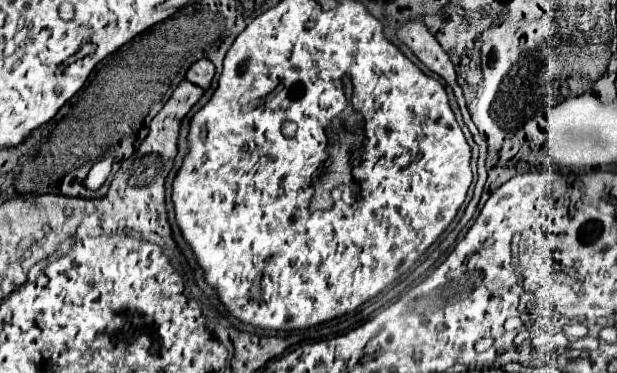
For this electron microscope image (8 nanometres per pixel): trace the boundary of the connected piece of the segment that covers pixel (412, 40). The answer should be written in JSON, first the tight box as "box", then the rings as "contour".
{"box":[397,21,471,123],"contour":[[[407,21],[405,25],[401,25],[397,29],[397,37],[399,37],[401,43],[405,43],[417,55],[417,59],[421,59],[431,71],[435,71],[437,75],[441,75],[449,83],[449,87],[453,89],[453,93],[457,97],[457,103],[459,103],[459,107],[463,111],[463,121],[469,123],[471,117],[469,117],[467,107],[465,107],[463,91],[457,85],[455,69],[453,69],[447,53],[441,49],[439,41],[425,27],[425,23],[421,23],[421,21]]]}

